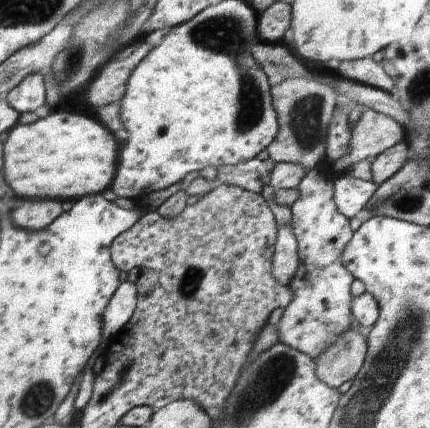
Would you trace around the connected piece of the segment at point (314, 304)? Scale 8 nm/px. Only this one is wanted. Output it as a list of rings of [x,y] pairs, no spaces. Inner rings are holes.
[[[317,167],[301,178],[297,190],[299,198],[290,209],[291,226],[298,244],[299,268],[288,284],[293,300],[284,308],[277,332],[279,343],[314,359],[343,332],[356,325],[351,312],[353,296],[350,291],[356,278],[341,264],[341,252],[351,240],[354,230],[350,219],[337,210],[334,181],[323,176]]]

